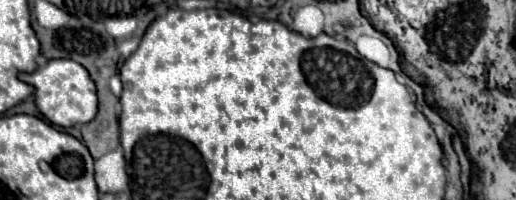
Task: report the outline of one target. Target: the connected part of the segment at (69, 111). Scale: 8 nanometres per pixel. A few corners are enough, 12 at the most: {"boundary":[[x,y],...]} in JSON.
{"boundary":[[48,60],[32,74],[34,102],[52,124],[96,116],[96,88],[74,60]]}

